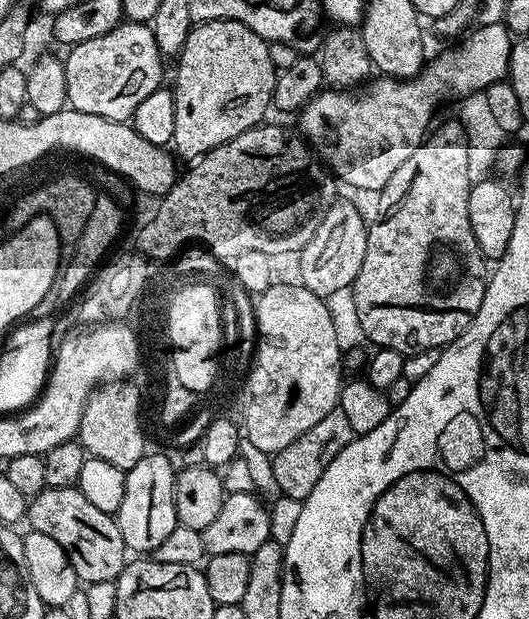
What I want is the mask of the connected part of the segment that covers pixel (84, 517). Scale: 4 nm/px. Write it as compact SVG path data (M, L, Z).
M44 485L37 492L26 496L21 517L29 522L34 514L38 514L38 522L42 522L42 526L50 526L50 535L54 534L52 539L60 544L60 548L64 548L79 579L91 582L109 574L117 575L121 571L124 547L118 525L111 515L100 512L100 508L92 508L77 486Z

